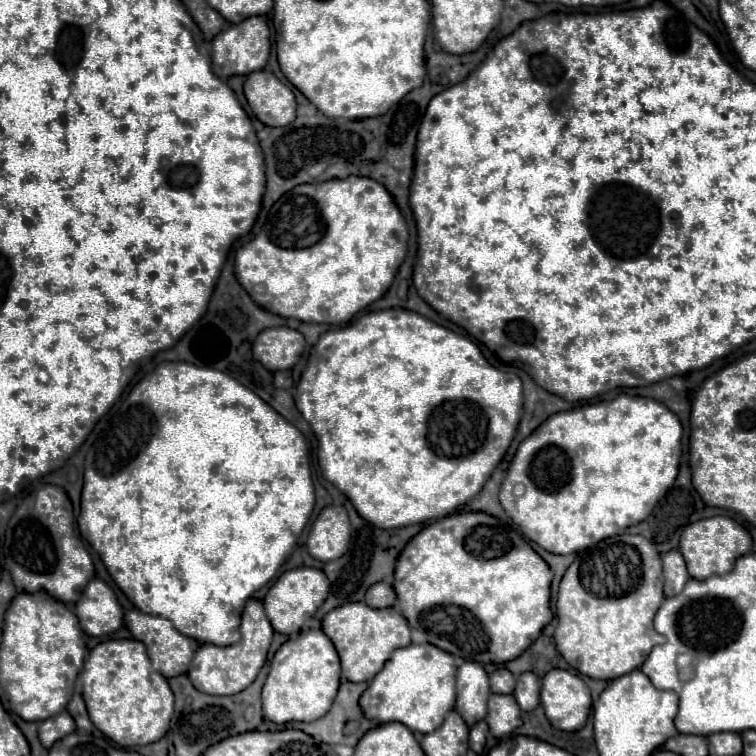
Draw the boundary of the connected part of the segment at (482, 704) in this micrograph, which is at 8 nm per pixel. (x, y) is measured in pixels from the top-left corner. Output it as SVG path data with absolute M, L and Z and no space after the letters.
M471 660L463 662L457 672L455 710L461 712L461 718L467 722L467 726L473 726L485 718L489 696L491 690L489 690L489 678L485 668Z

